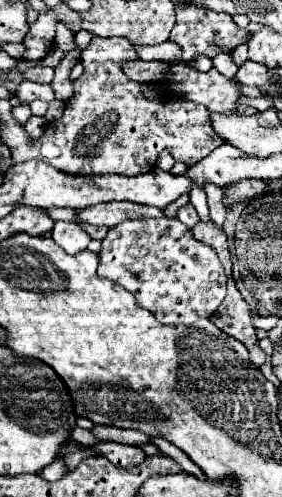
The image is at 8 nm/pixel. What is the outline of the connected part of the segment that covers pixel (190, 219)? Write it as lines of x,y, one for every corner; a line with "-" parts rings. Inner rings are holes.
186,203
184,207
180,207
178,213
176,213
176,217
178,217
186,227
190,227
190,229
200,221
200,217
198,217
198,213
196,213
196,209
194,209
192,203

